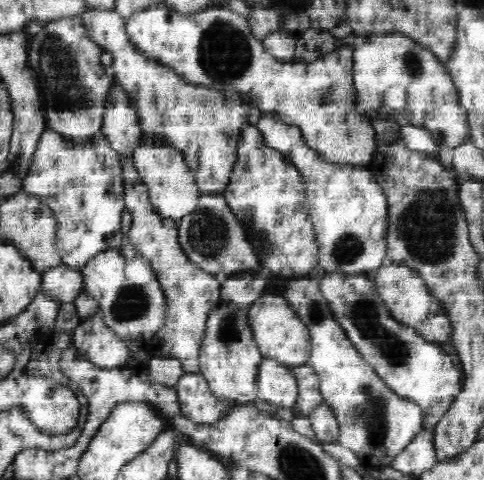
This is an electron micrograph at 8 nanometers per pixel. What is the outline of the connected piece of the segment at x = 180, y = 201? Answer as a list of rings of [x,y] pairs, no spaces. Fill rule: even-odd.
[[[142,142],[134,152],[134,164],[142,182],[148,187],[149,201],[159,215],[178,222],[181,217],[196,210],[202,192],[179,150],[166,145]]]

